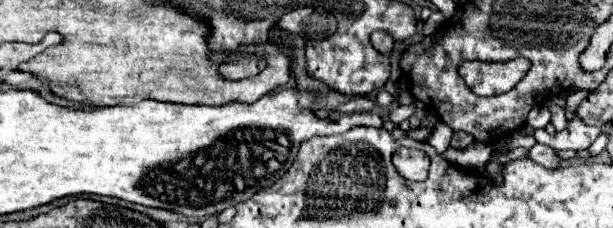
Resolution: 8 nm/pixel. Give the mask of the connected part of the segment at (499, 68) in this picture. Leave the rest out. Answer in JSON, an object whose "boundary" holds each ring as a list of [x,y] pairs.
{"boundary":[[[516,57],[504,63],[484,63],[484,61],[464,61],[460,65],[460,75],[466,85],[476,95],[500,95],[510,91],[524,79],[530,69],[526,57]]]}

